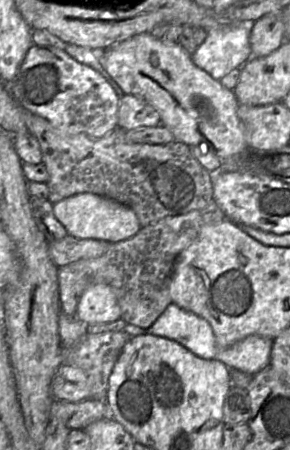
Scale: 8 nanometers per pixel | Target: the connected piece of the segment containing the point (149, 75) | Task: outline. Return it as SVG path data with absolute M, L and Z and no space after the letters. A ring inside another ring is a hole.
M143 33L106 49L92 50L126 95L141 97L155 107L161 123L173 133L175 141L189 147L207 147L221 160L247 148L234 93L198 68L192 56L177 42Z

